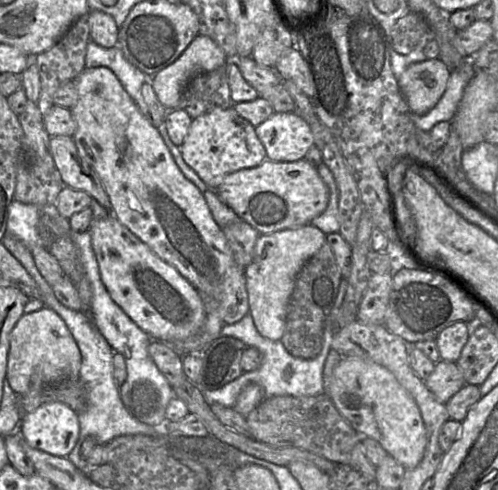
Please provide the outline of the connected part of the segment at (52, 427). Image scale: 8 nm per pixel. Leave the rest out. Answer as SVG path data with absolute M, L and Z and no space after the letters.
M48 402L23 415L17 430L32 448L67 457L79 437L78 413L64 403Z

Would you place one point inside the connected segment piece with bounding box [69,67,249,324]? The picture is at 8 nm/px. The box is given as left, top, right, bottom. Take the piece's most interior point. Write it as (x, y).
(149, 194)

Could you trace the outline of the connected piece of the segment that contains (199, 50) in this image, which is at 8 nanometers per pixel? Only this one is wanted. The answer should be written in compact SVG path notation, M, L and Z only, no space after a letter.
M198 34L174 62L151 77L151 84L158 100L167 109L176 109L185 86L193 77L224 67L229 60L214 40L209 36Z

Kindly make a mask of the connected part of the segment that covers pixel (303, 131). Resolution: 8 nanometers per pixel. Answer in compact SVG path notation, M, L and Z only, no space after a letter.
M274 112L255 126L255 133L266 151L266 159L293 162L304 159L314 145L307 122L294 112Z

